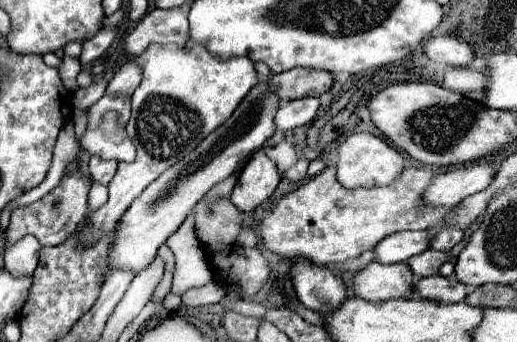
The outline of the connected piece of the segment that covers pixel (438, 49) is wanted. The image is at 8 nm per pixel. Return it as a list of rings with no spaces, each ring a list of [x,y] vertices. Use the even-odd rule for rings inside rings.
[[[437,36],[423,44],[425,54],[435,62],[445,62],[451,66],[469,66],[475,58],[469,42],[455,36]]]

